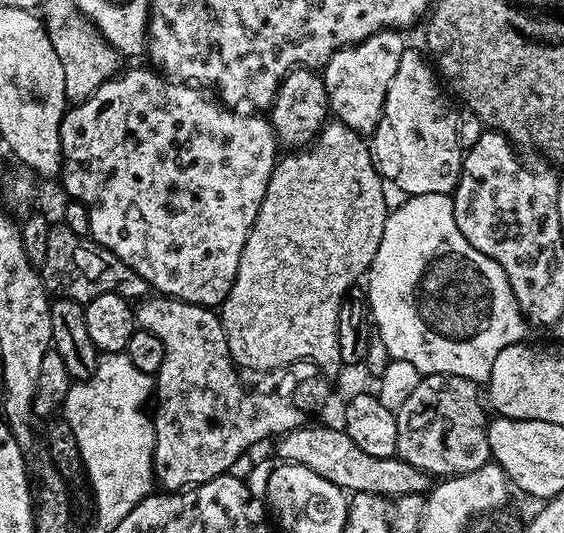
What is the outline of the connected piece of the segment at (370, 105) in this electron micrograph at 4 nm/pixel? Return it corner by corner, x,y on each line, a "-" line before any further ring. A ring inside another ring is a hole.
372,35
354,45
352,58
350,58
350,54
341,54
337,50
335,54
338,55
338,58
331,57
334,60
334,66
324,67
324,81
330,101
330,114
337,121
352,128
357,134
372,135
378,122
382,119
385,98
358,98
358,94
382,94
382,86
378,86
378,82
358,82
358,78
338,78
338,74
346,74
346,70
342,70
342,66
358,66
358,70
370,70
370,66
378,66
378,62
382,62
382,58
386,58
386,62
390,62
390,58
394,58
394,62
400,62
401,54
407,48
408,46
386,46
386,54
382,54
382,38
375,38

